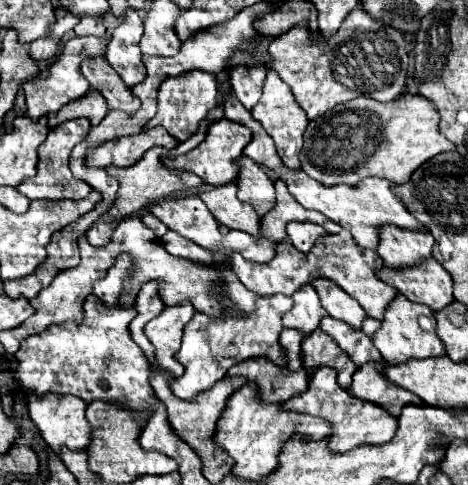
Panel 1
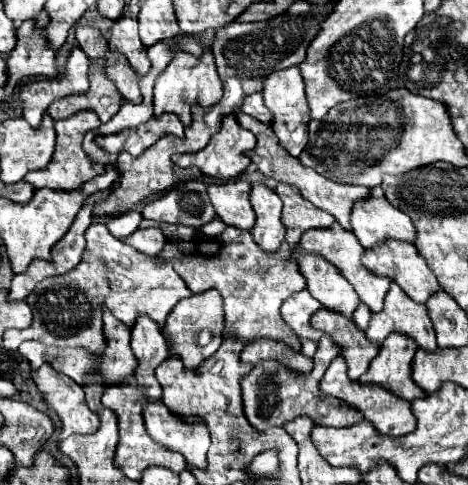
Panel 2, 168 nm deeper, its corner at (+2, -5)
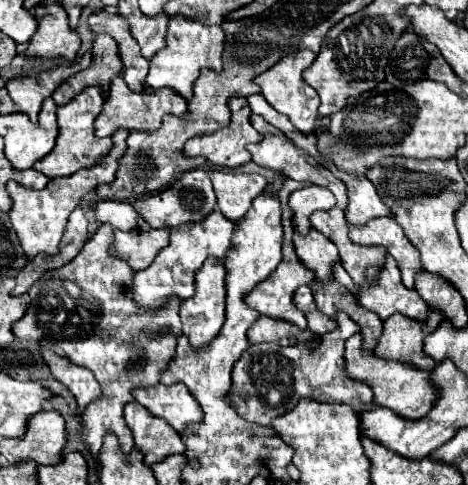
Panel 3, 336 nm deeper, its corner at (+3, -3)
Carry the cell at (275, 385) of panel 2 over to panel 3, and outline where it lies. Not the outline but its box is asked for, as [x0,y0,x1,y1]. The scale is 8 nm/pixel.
[228,315,372,423]

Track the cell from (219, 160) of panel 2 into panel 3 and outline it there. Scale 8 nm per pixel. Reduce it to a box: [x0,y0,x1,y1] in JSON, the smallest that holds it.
[184,97,262,167]

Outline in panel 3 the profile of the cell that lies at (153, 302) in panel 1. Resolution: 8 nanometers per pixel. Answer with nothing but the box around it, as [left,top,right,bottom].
[124,401,186,463]

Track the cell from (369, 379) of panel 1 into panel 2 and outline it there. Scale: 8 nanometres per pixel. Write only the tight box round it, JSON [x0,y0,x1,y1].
[359,333,425,401]

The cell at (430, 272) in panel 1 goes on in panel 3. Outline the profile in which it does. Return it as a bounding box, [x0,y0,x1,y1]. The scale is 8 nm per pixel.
[348,217,422,287]

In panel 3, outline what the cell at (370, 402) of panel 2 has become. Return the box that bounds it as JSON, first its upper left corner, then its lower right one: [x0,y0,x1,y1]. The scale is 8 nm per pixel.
[344,333,438,419]

